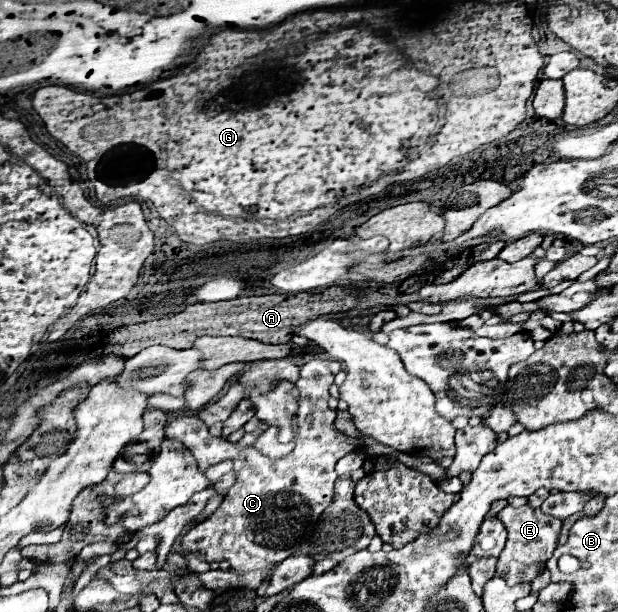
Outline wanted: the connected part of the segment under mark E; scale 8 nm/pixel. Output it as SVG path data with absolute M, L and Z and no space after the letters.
M528 504L522 506L522 508L506 506L498 514L498 518L506 526L506 530L508 530L508 542L506 542L506 548L498 556L496 574L502 576L504 580L508 580L508 584L532 582L544 570L546 560L556 550L556 538L560 534L562 520L552 518L552 516L546 516L542 510L530 508Z

